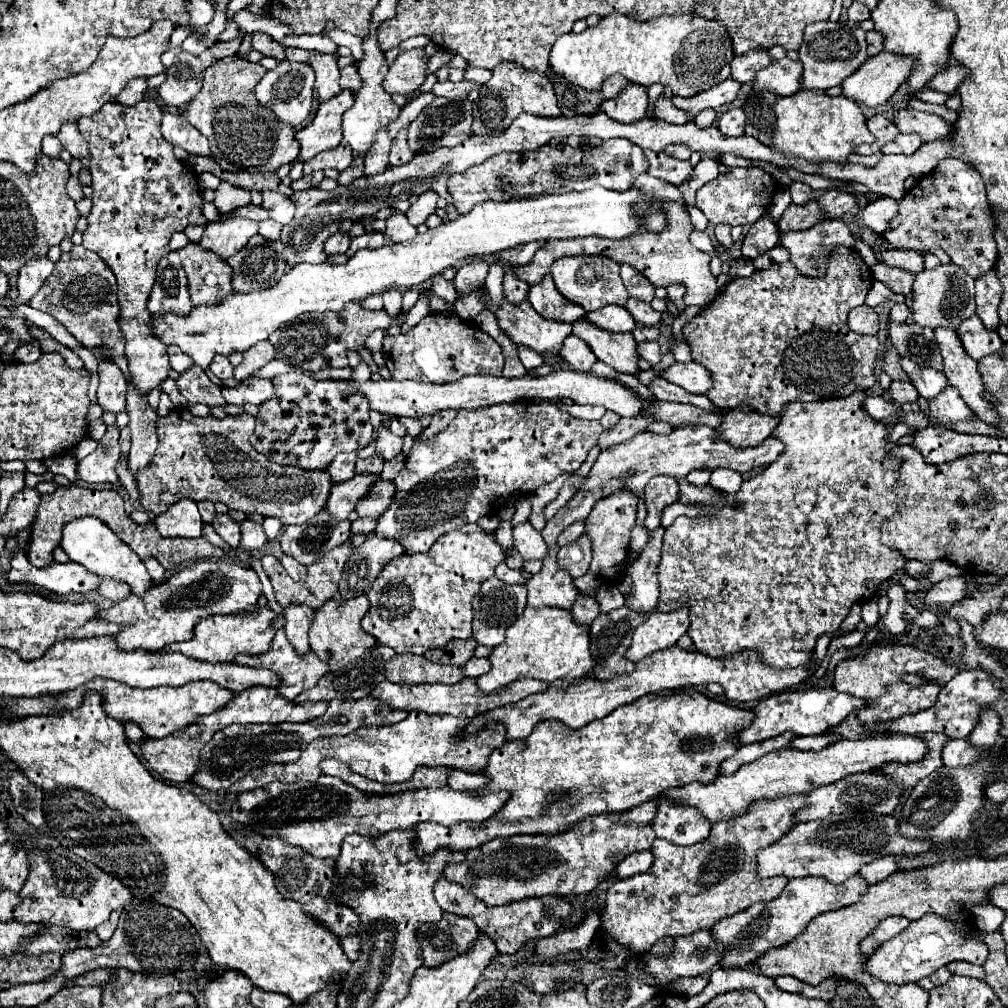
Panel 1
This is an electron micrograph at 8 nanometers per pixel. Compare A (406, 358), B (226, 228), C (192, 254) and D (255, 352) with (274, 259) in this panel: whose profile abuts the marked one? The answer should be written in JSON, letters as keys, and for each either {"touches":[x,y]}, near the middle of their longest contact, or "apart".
{"A":"apart","B":{"touches":[241,248]},"C":{"touches":[231,276]},"D":"apart"}

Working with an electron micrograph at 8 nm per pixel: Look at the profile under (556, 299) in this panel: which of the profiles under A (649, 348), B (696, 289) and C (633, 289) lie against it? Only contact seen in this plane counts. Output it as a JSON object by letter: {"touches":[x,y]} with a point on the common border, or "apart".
{"A":"apart","B":{"touches":[541,280]},"C":"apart"}

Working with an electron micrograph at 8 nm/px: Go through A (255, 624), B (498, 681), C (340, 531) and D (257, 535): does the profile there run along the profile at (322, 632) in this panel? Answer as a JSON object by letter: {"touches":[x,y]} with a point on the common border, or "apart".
{"A":"apart","B":"apart","C":"apart","D":"apart"}

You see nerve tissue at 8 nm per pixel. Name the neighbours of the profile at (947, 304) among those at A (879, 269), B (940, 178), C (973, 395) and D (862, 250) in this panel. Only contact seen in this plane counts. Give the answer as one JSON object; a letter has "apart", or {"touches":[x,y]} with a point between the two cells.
{"A":{"touches":[912,285]},"B":{"touches":[963,270]},"C":{"touches":[946,327]},"D":"apart"}

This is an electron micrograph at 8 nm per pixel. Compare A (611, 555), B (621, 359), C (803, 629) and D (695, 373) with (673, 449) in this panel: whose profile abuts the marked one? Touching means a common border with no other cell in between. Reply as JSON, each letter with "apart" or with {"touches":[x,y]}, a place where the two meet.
{"A":{"touches":[631,493]},"B":"apart","C":{"touches":[780,453]},"D":"apart"}

